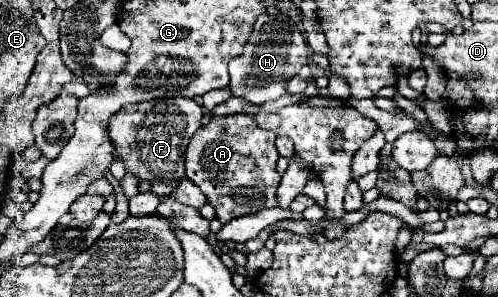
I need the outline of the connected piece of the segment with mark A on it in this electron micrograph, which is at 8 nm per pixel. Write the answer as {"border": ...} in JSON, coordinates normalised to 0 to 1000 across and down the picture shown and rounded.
{"border":[[[506,384],[426,397],[382,465],[373,505],[373,593],[414,653],[414,673],[430,694],[434,734],[446,754],[474,727],[554,694],[554,633],[562,620],[554,545],[562,519],[550,478],[554,451],[522,438]]]}

